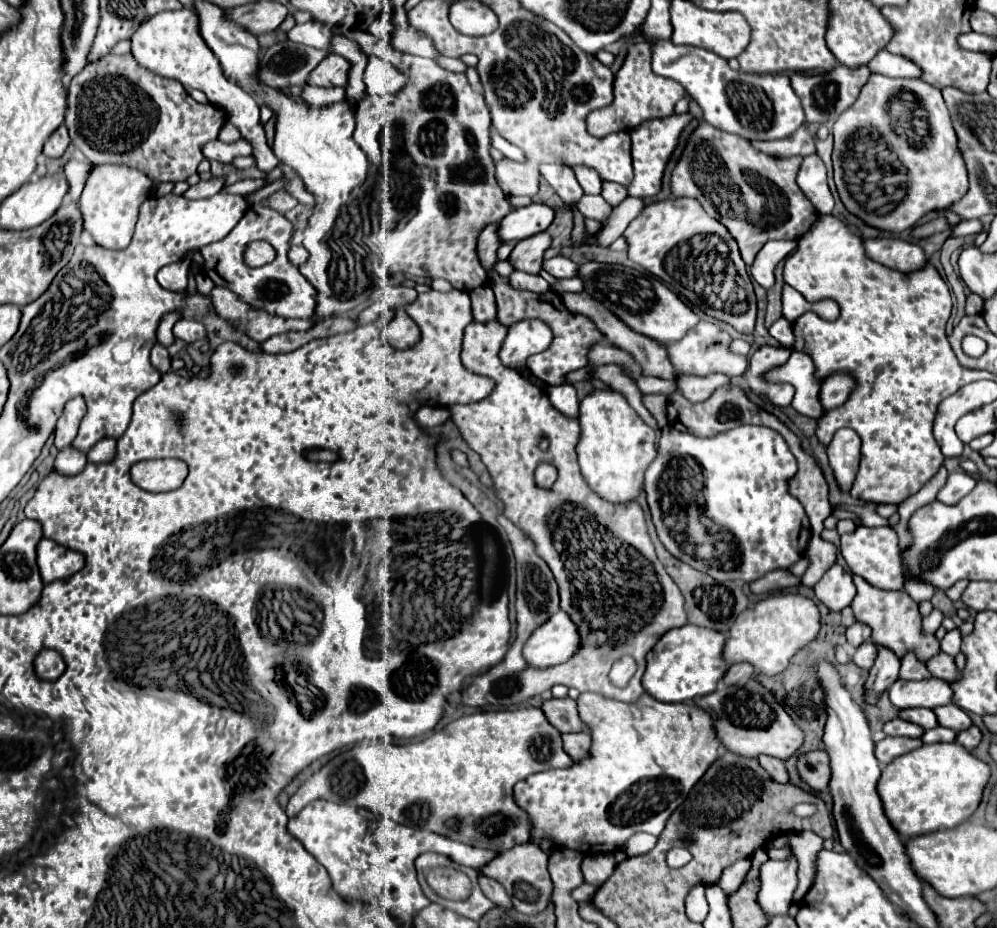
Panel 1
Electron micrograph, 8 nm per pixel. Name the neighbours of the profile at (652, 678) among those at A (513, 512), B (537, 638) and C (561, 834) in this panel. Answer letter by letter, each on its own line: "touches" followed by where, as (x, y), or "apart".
A: touches (651, 649)
B: apart
C: touches (666, 702)

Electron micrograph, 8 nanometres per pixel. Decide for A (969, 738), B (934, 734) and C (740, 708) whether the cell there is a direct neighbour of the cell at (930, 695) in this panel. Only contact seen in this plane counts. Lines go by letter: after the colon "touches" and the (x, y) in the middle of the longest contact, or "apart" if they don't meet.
A: apart
B: apart
C: apart

